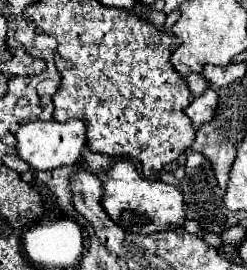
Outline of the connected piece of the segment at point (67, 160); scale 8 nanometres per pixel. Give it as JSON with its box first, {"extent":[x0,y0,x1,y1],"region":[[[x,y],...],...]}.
{"extent":[17,119,87,171],"region":[[[69,119],[65,123],[53,121],[29,121],[23,123],[17,133],[17,153],[37,171],[51,171],[63,165],[79,165],[83,159],[83,147],[87,145],[85,123],[81,119]]]}

